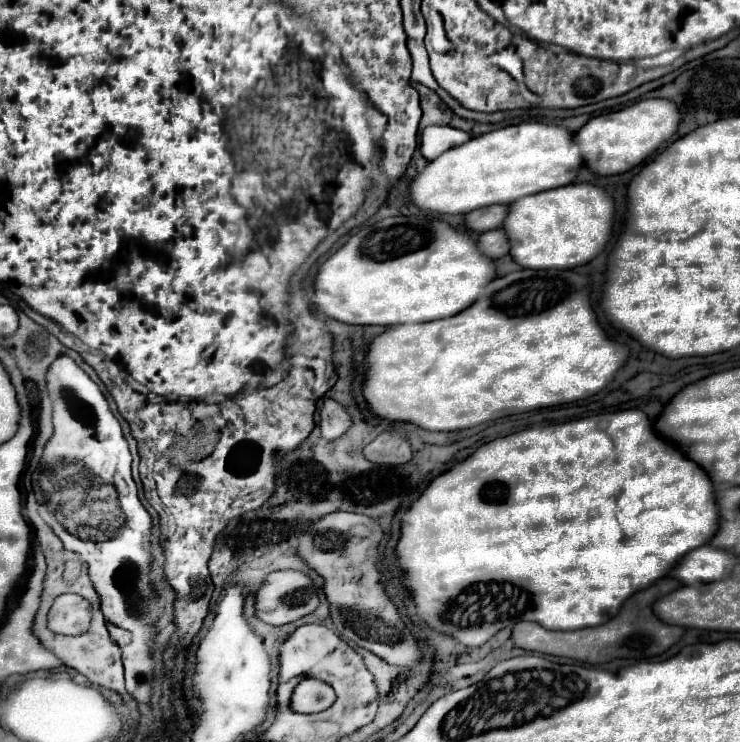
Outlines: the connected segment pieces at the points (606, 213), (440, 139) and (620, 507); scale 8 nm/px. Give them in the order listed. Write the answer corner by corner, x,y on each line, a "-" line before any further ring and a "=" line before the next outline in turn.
581,183
581,185
565,185
565,187
557,187
551,191
541,191
517,199
515,203
509,205
509,213
501,229
505,231
511,243
509,255
523,269
573,269
583,263
589,263
605,249
611,237
611,223
613,223
611,197
601,187
=
429,125
421,133
419,149
427,161
433,161
447,149
463,145
467,139
471,139
471,137
461,129
453,129
453,127
445,127
445,125
=
627,409
617,413
573,419
557,425
531,427
481,445
471,457
455,463
449,471
437,475
421,493
421,497
413,501
409,511
401,517
401,537
395,547
395,555
399,567
403,569
405,587
413,597
419,619
437,633
449,635
465,647
479,647
487,643
487,639
491,639
495,633
509,625
515,625
517,621
535,621
539,625
557,625
573,629
603,625
617,615
625,599
649,587
653,581
665,577
685,553
707,545
715,531
717,505
713,497
713,483
709,481
709,477
677,447
661,439
653,431
653,423
643,411

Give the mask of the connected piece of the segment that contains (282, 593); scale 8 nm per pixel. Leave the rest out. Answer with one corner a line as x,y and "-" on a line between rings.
275,571
265,575
263,585
257,591
255,615
269,625
285,625
315,611
319,607
319,599
321,599
321,591
315,589
315,585
307,575
299,571

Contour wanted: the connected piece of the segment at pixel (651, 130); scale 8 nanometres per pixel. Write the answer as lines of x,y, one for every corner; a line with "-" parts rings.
643,99
621,111
603,113
589,119
579,131
575,131
575,139
579,139
579,151
583,151
583,163
587,163
587,169
599,175
617,175
639,165
675,133
677,125
679,111
671,101

